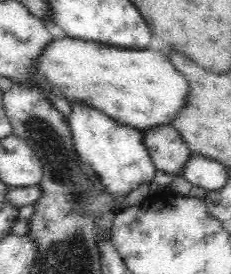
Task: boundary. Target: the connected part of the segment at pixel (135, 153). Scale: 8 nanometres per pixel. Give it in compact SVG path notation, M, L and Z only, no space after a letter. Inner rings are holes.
M81 100L71 101L71 113L67 122L72 131L77 155L82 156L82 159L94 169L107 193L128 194L142 183L150 185L149 183L154 181L157 169L152 163L150 152L143 143L143 134L139 130L118 124L110 116Z

